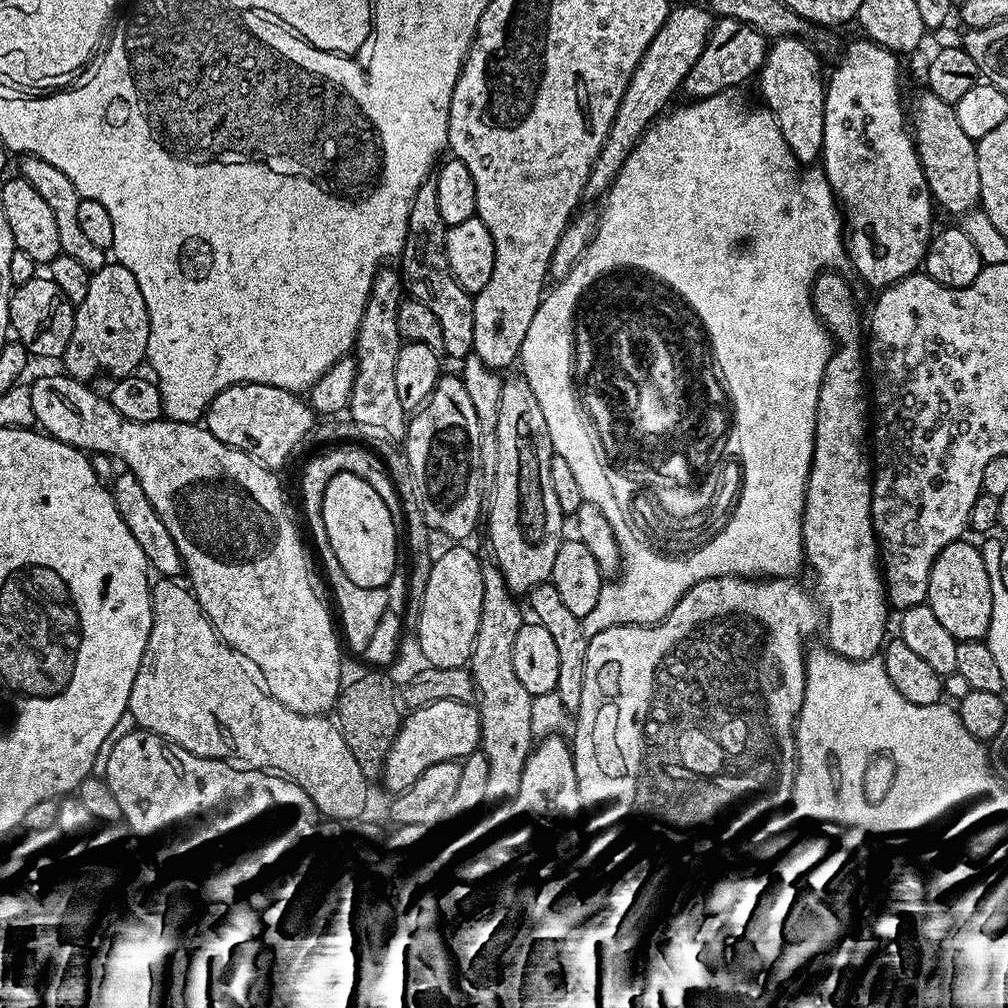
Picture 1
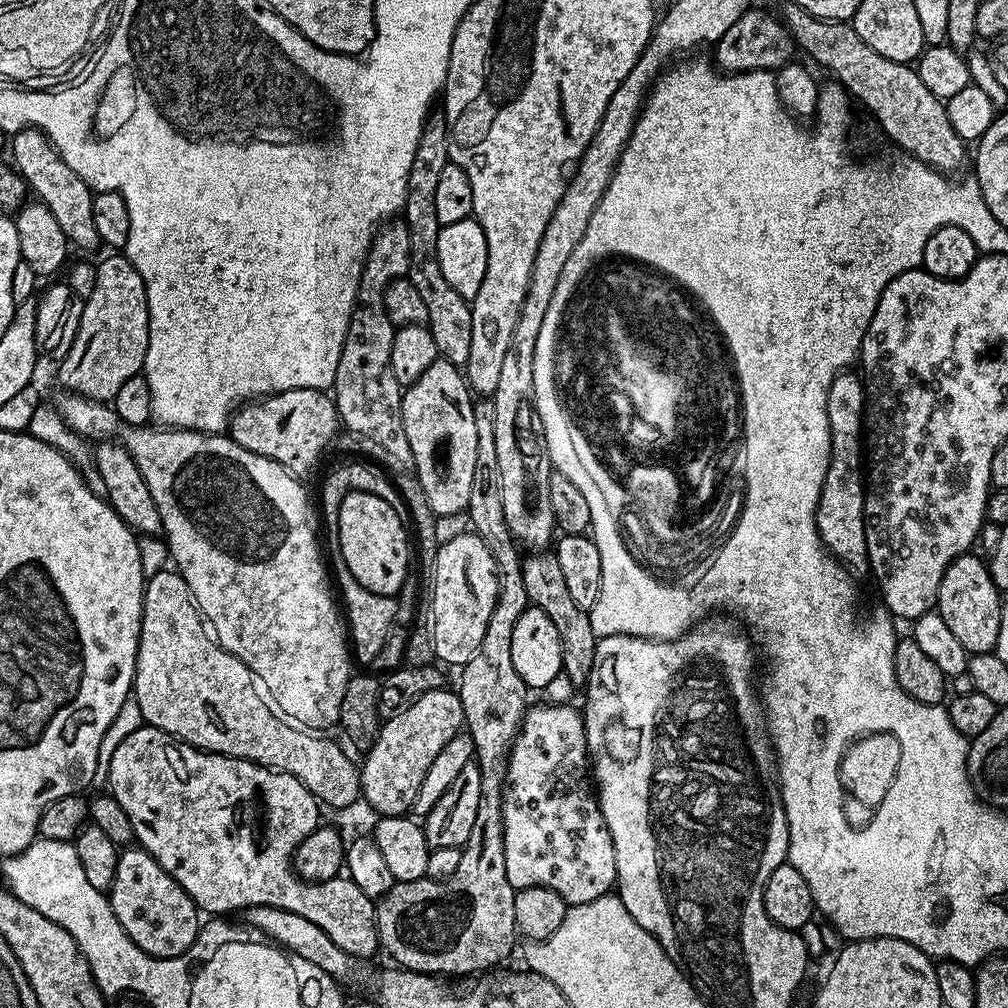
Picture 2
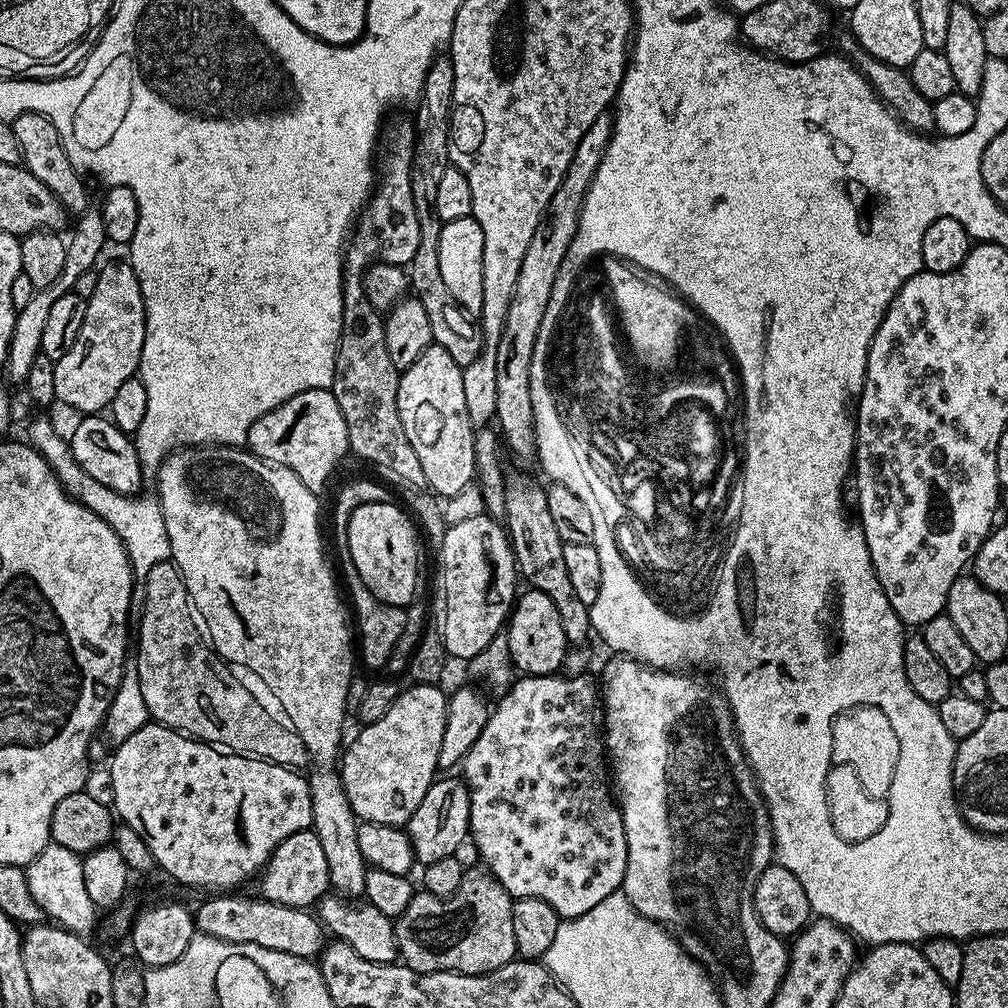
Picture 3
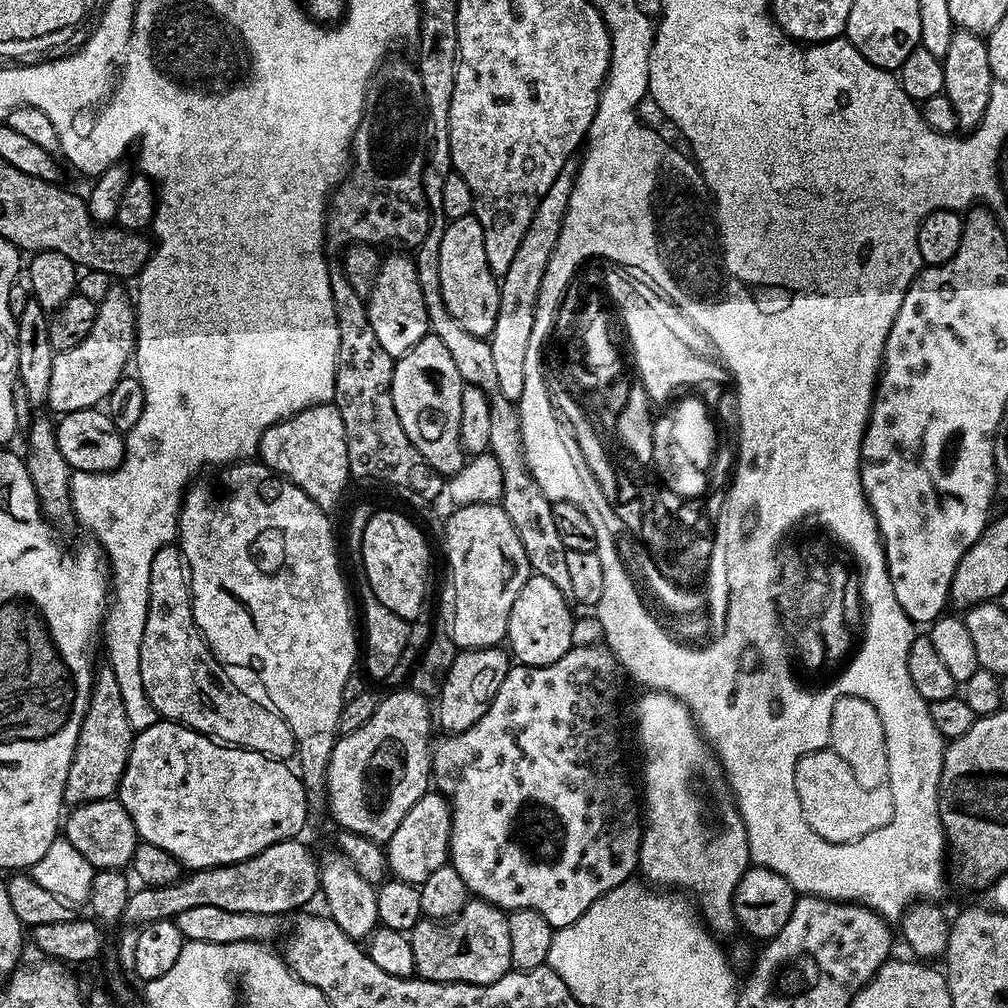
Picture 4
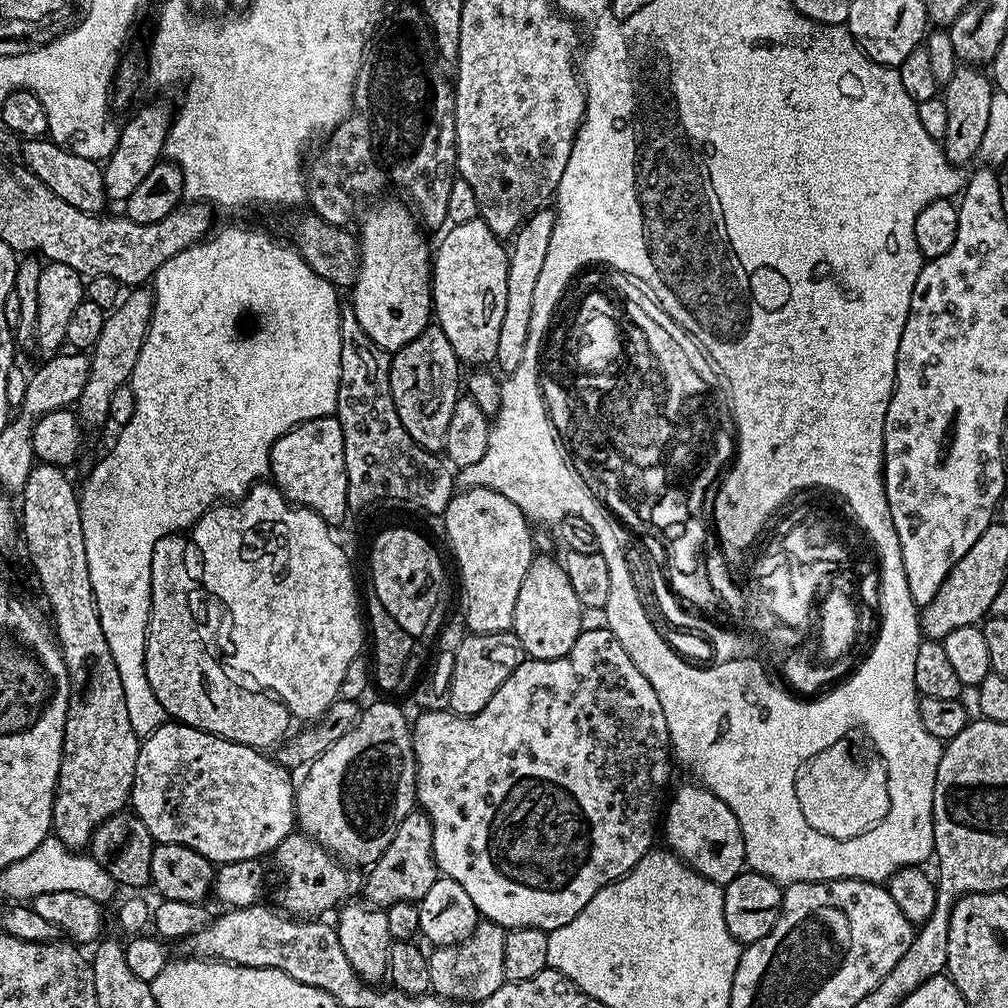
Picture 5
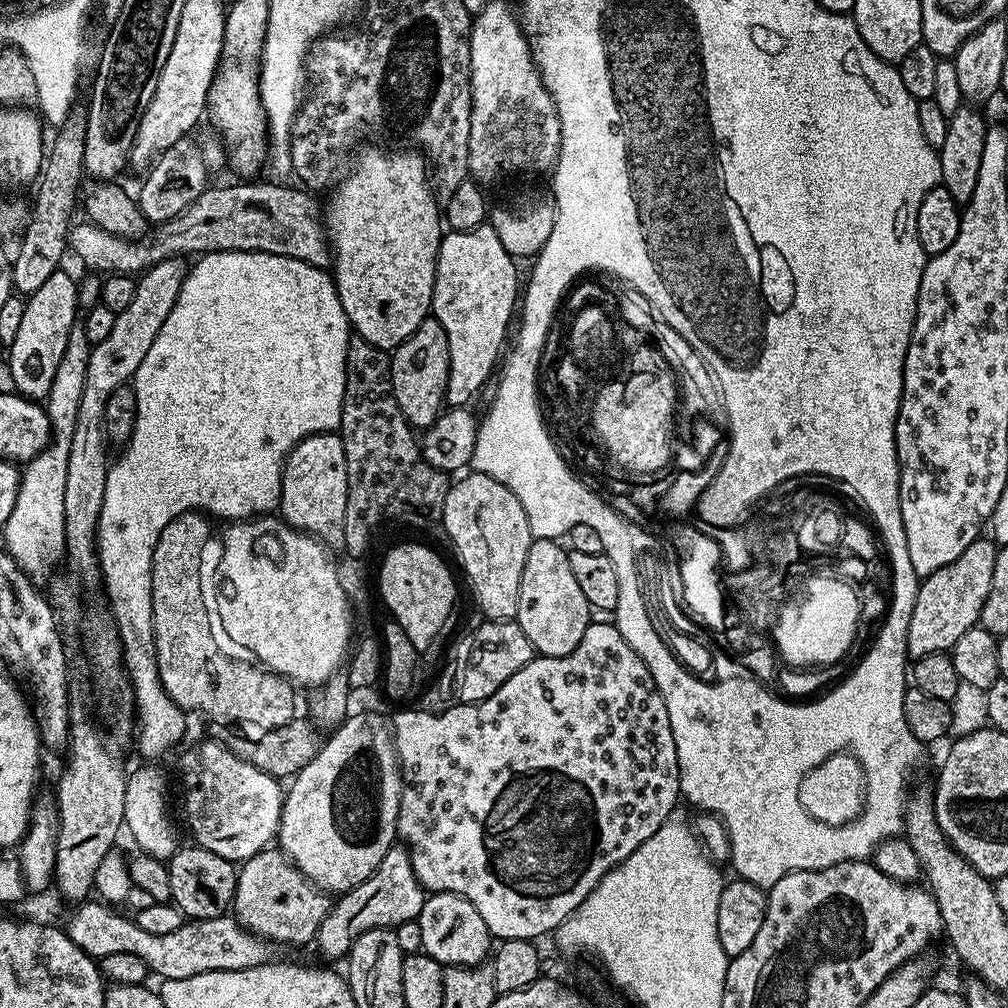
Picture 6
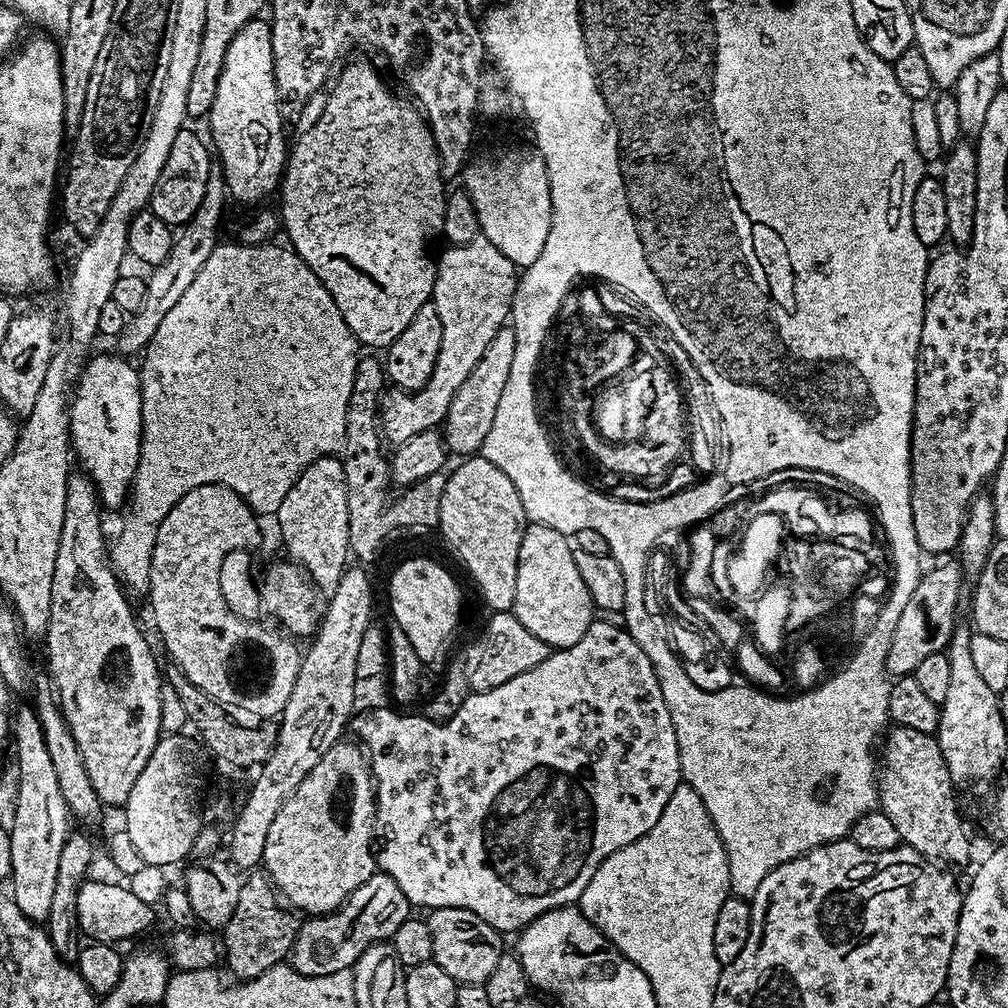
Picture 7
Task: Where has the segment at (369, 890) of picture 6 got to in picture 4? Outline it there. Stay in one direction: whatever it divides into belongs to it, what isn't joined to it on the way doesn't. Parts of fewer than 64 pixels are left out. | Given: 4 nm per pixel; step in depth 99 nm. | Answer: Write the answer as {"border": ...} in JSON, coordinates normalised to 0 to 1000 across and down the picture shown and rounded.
{"border":[[[426,784],[403,804],[403,812],[395,815],[395,823],[383,835],[385,846],[385,864],[392,872],[412,877],[423,875],[431,863],[445,856],[444,840],[446,839],[446,823],[448,822],[448,801],[438,786]]]}

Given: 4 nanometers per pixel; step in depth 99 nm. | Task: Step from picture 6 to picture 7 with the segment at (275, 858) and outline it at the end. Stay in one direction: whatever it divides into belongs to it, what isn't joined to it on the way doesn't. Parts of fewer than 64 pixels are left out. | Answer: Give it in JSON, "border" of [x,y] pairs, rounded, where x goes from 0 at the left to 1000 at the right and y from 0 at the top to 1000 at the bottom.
{"border":[[[246,867],[239,872],[232,907],[228,907],[228,915],[224,915],[220,923],[221,955],[226,955],[227,962],[238,974],[256,970],[273,956],[283,955],[292,938],[296,920],[295,906],[283,900],[265,868],[250,868],[254,867]]]}

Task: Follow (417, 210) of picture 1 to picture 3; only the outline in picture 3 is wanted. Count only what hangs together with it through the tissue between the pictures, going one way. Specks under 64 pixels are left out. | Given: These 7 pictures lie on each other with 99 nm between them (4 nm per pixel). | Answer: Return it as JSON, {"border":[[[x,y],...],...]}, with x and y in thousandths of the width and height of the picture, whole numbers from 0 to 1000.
{"border":[[[444,54],[434,55],[429,61],[427,69],[421,78],[421,84],[412,104],[411,122],[413,124],[413,144],[410,145],[409,172],[407,173],[407,188],[411,192],[411,208],[415,208],[415,248],[411,251],[409,261],[404,263],[405,281],[408,293],[419,300],[419,308],[423,308],[423,315],[427,315],[427,327],[431,340],[438,343],[456,365],[466,363],[470,355],[474,355],[477,334],[474,325],[466,318],[465,311],[450,300],[450,292],[446,292],[442,279],[438,276],[438,268],[435,264],[435,240],[438,220],[431,206],[433,189],[438,178],[438,172],[446,166],[444,158],[444,120],[448,117],[448,98],[450,97],[450,65]]]}

